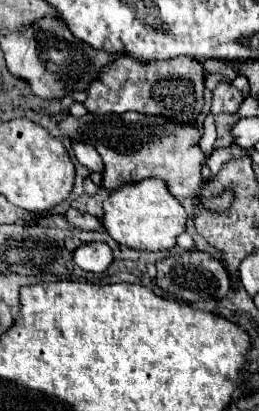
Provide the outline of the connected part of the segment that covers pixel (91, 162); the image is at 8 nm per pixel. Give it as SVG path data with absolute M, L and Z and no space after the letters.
M73 144L73 150L75 150L75 158L79 160L79 164L85 166L89 172L103 172L103 160L99 158L93 146Z

